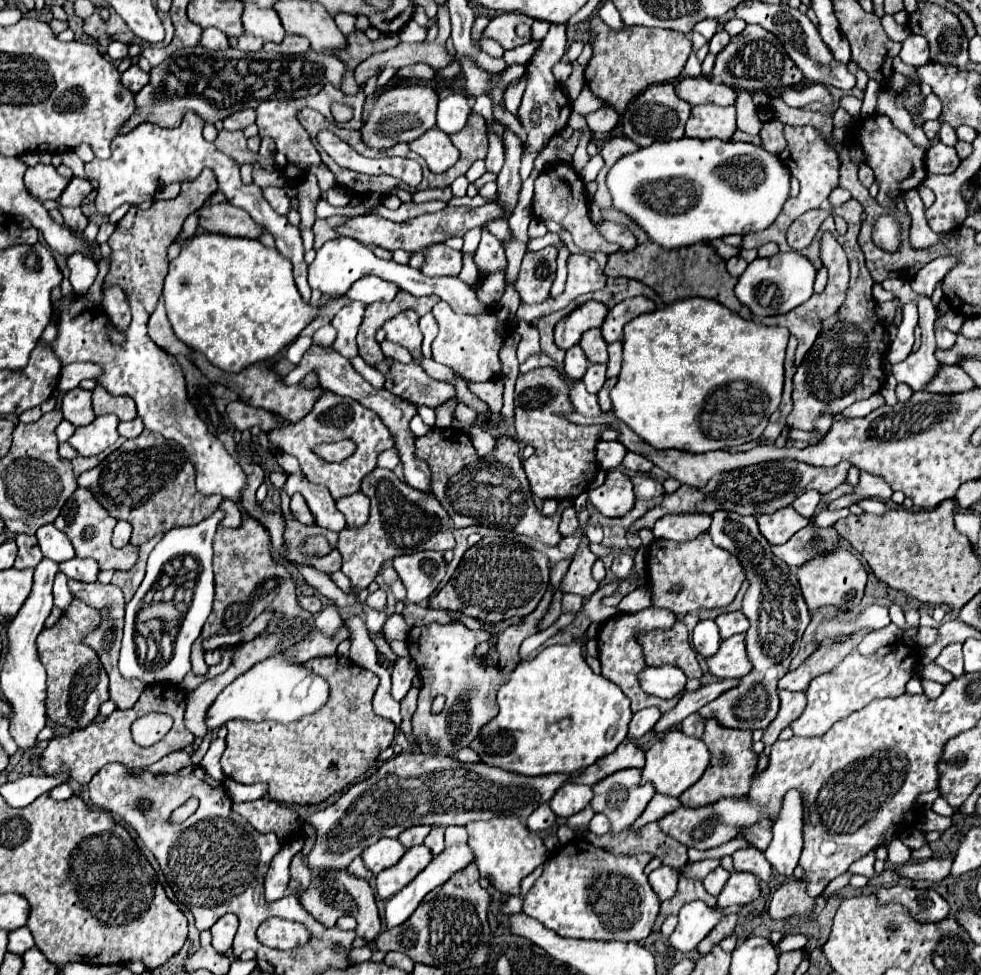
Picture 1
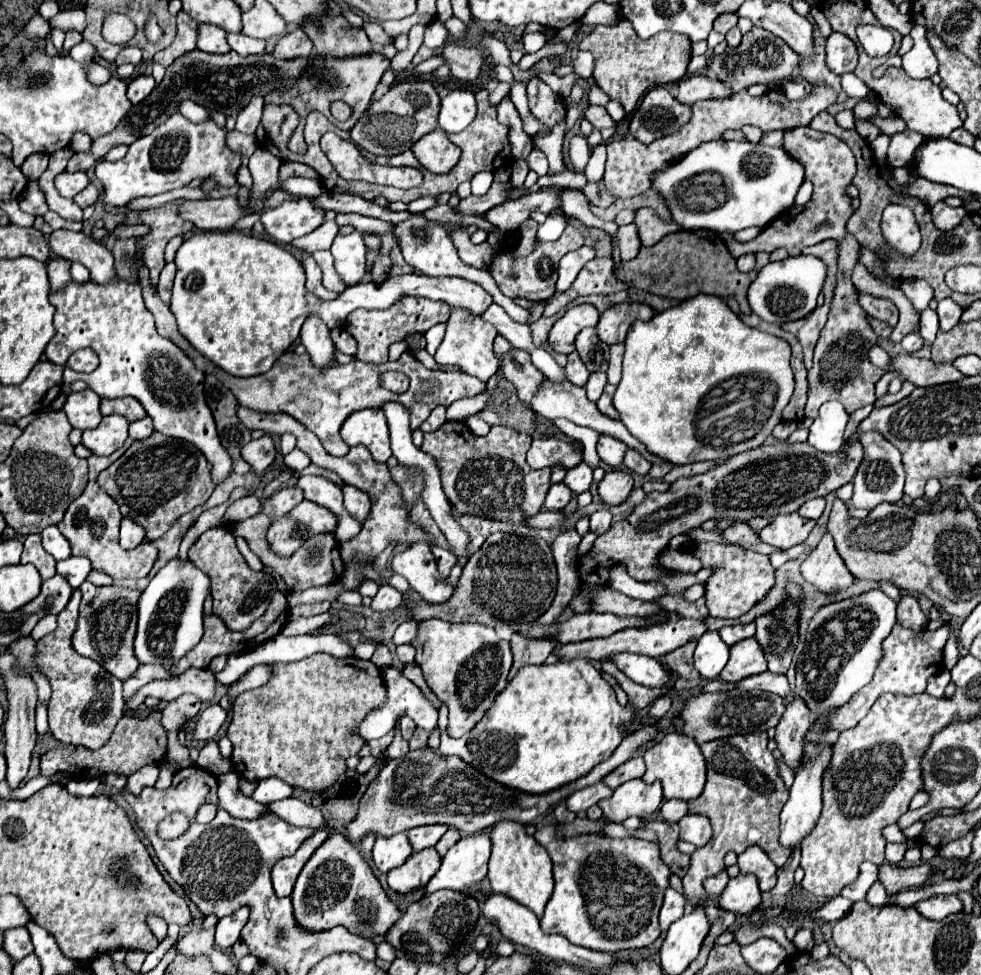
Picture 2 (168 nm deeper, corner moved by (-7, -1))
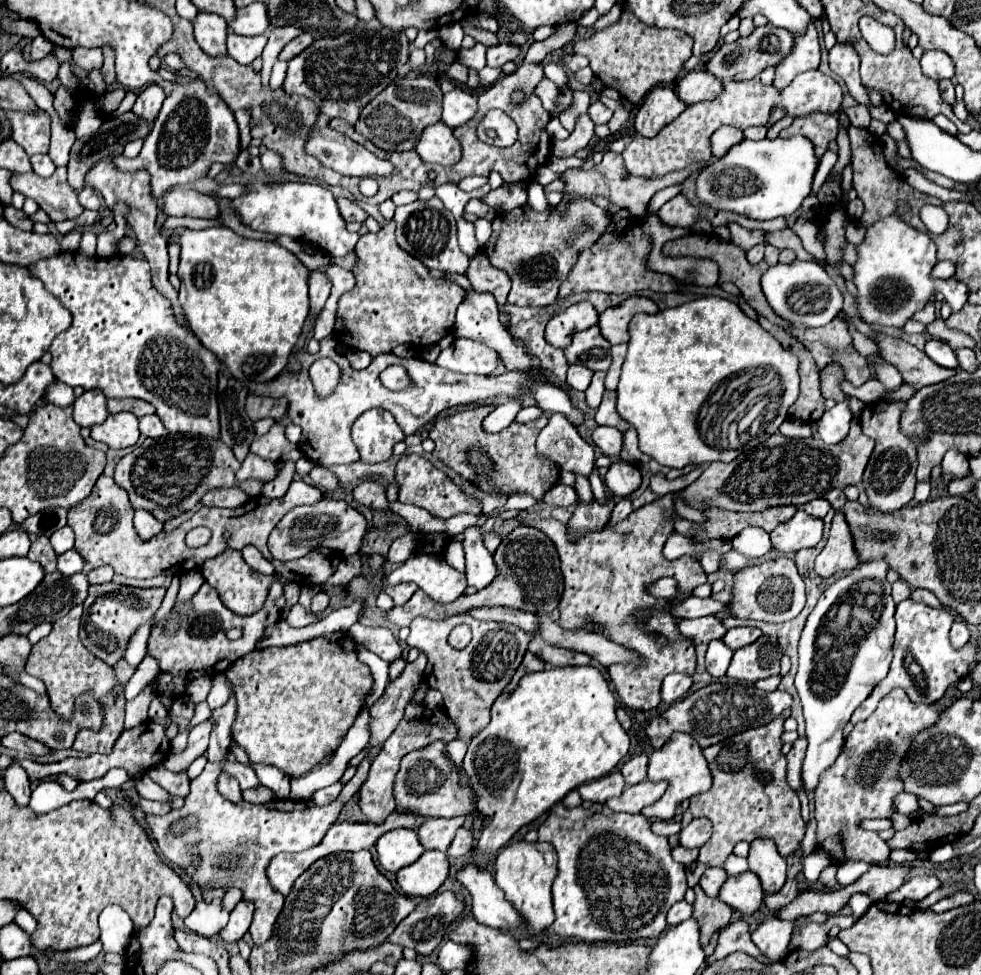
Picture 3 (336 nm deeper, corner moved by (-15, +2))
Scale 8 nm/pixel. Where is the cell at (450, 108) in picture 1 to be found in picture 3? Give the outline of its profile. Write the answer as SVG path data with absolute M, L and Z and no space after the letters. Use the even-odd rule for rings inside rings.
M454 87L450 93L444 95L442 123L446 123L452 129L460 127L460 125L468 123L468 119L472 119L476 109L478 109L476 95L466 93L462 87Z

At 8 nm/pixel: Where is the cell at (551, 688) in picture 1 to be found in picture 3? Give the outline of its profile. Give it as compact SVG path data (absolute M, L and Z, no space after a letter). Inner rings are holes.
M554 667L524 675L512 693L504 693L494 701L488 727L468 743L464 757L464 773L476 795L476 811L484 815L488 823L480 833L476 851L498 853L520 827L536 821L552 805L562 801L568 791L610 773L628 753L628 747L628 733L616 719L616 695L598 669Z

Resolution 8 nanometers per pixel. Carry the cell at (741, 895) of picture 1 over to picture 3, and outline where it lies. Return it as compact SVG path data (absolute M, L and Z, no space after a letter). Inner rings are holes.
M746 871L740 875L728 877L720 887L718 899L730 905L732 909L738 909L740 913L750 915L760 909L764 901L764 891L760 887L760 879L752 871Z

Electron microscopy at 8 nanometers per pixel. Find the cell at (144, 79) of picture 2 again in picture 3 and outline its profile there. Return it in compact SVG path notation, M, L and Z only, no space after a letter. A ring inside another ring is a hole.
M148 85L146 89L142 89L142 91L138 93L138 99L136 99L132 111L134 111L140 119L144 119L148 125L152 125L154 119L156 119L156 115L158 115L158 111L160 111L160 107L162 107L162 101L164 101L164 99L166 99L166 93L164 93L162 87L158 87L158 85Z

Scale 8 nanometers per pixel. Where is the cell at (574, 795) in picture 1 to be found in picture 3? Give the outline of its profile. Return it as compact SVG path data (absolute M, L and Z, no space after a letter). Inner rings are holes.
M618 769L592 783L584 783L578 787L582 799L588 799L592 803L604 803L610 797L620 797L622 789L624 789L624 777Z

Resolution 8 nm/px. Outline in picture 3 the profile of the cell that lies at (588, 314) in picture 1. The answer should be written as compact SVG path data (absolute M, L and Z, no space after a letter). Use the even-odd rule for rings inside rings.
M582 301L582 303L570 305L562 313L554 315L546 325L544 337L550 345L564 349L564 345L568 345L568 341L572 341L572 333L592 327L596 323L598 323L596 309L588 301Z

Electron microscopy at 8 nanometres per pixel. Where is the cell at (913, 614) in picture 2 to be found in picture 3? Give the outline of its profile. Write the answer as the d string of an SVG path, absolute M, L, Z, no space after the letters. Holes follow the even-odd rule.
M898 579L896 583L892 584L891 595L894 597L894 601L904 601L910 597L910 593L912 593L912 589L902 579Z

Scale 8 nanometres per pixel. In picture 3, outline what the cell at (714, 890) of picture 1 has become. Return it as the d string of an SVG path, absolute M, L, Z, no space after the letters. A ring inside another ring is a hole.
M708 867L704 871L704 875L700 877L698 885L702 887L702 891L708 895L708 897L718 897L718 891L720 891L720 885L724 883L726 879L726 871L720 869L720 867Z

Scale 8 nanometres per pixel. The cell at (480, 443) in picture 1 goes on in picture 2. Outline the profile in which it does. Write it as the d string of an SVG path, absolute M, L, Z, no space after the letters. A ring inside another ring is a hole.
M443 405L437 406L428 419L419 427L424 433L436 431L445 421L447 408Z

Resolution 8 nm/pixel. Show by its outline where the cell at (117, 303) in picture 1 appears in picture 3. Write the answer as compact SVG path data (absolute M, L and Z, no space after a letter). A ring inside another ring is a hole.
M70 231L68 235L62 237L60 247L62 247L62 251L76 251L78 243L80 243L80 231Z

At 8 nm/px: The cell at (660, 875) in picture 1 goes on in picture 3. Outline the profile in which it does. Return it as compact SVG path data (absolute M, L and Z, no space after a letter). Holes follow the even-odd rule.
M682 899L682 901L678 901L676 905L672 905L672 909L668 911L666 923L668 923L668 927L672 927L672 925L678 925L680 921L690 919L690 917L692 917L692 905Z

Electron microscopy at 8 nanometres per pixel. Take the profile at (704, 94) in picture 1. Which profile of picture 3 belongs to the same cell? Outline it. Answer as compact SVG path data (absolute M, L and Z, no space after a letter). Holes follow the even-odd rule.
M690 71L678 81L678 97L686 105L712 101L720 95L722 83L708 71Z

